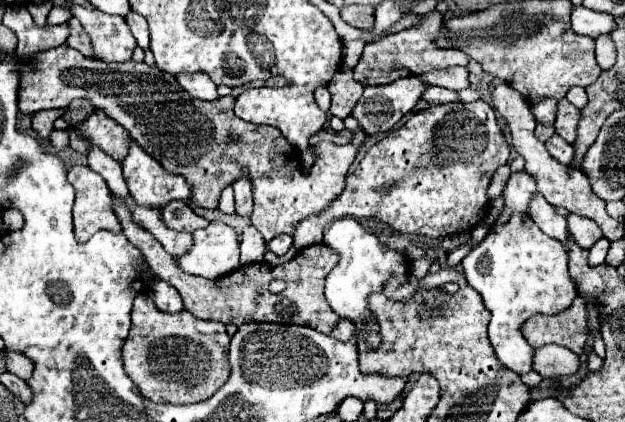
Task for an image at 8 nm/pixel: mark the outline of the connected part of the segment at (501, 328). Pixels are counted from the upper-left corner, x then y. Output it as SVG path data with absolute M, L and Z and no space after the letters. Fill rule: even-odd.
M515 173L505 185L505 209L491 233L465 257L465 279L483 297L491 311L489 339L497 357L519 375L533 369L535 349L525 341L521 327L533 315L553 315L567 309L579 295L567 273L567 253L557 239L547 237L529 217L529 201L535 179L529 173Z

